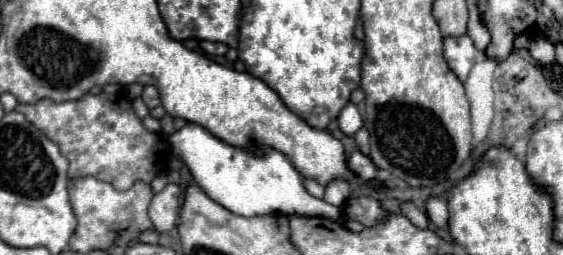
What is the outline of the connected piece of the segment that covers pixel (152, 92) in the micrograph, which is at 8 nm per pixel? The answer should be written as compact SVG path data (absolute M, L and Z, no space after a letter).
M144 87L144 93L142 93L142 101L146 103L148 109L154 109L160 105L160 93L156 87Z

